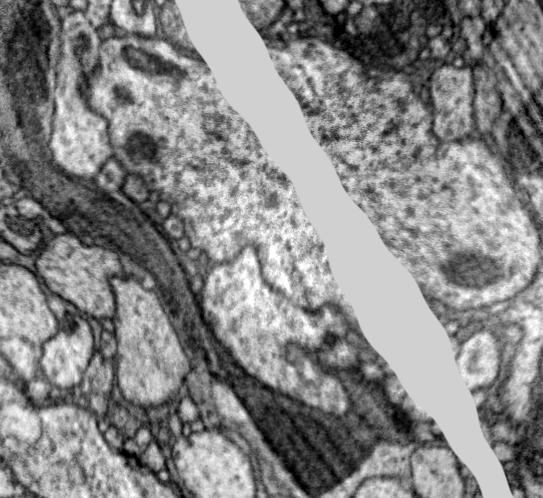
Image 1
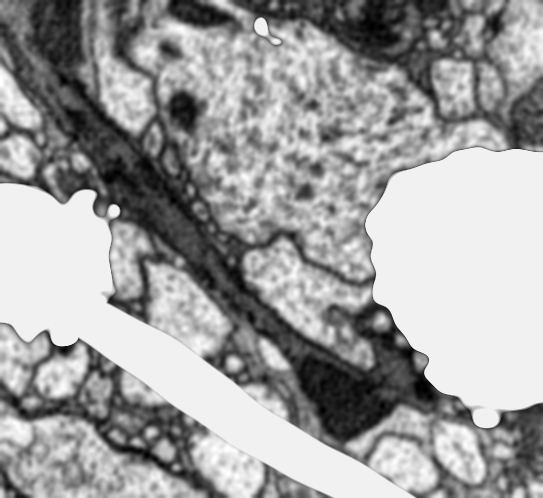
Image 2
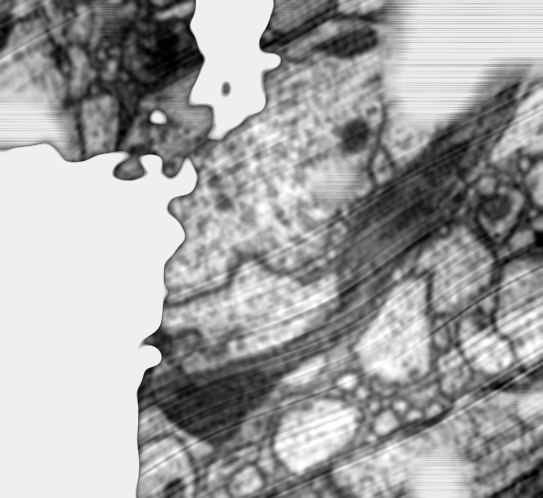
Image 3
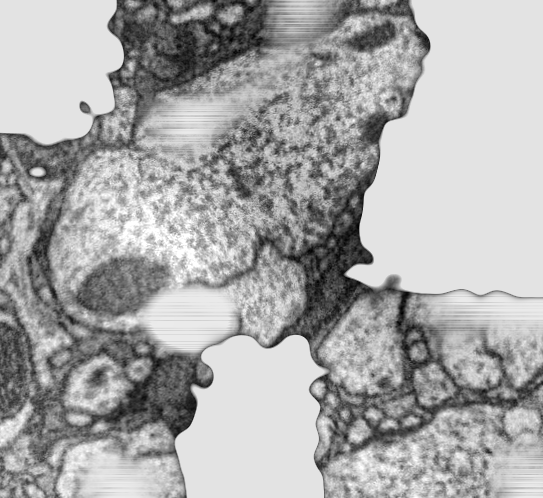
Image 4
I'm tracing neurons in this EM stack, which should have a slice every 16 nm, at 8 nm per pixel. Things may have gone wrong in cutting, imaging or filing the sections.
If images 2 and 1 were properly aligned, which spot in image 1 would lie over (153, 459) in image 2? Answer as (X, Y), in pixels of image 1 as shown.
(143, 465)

